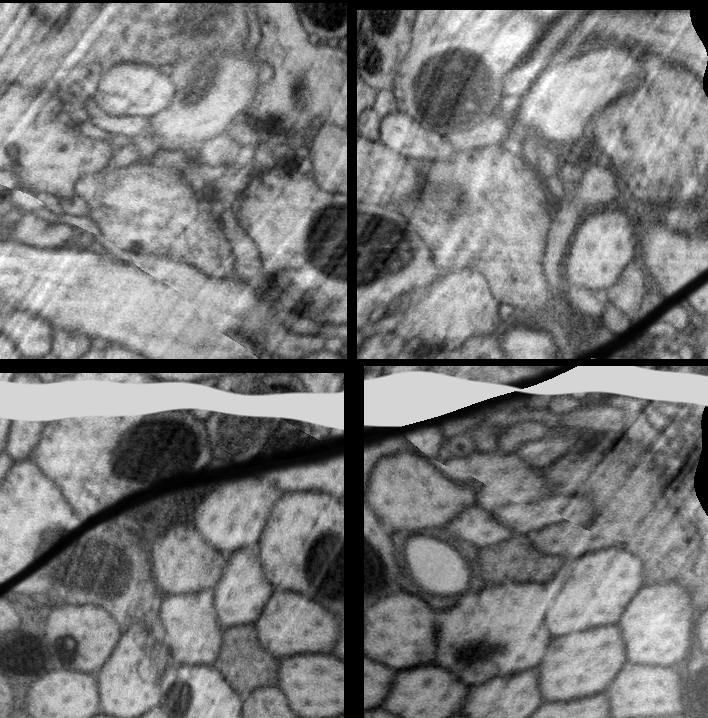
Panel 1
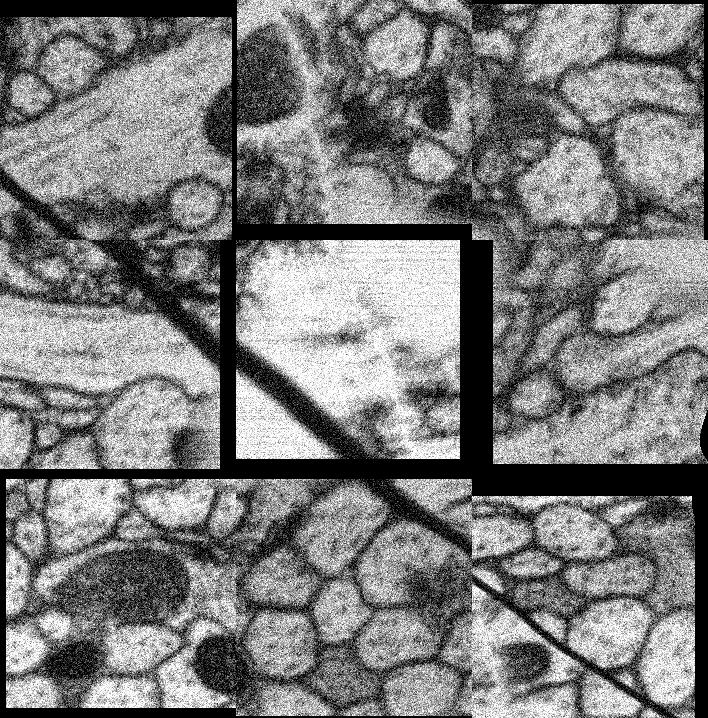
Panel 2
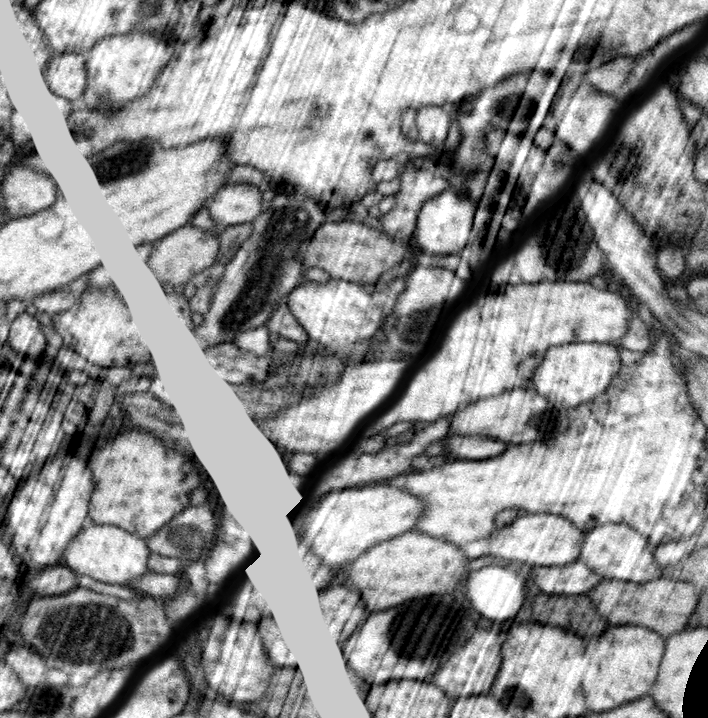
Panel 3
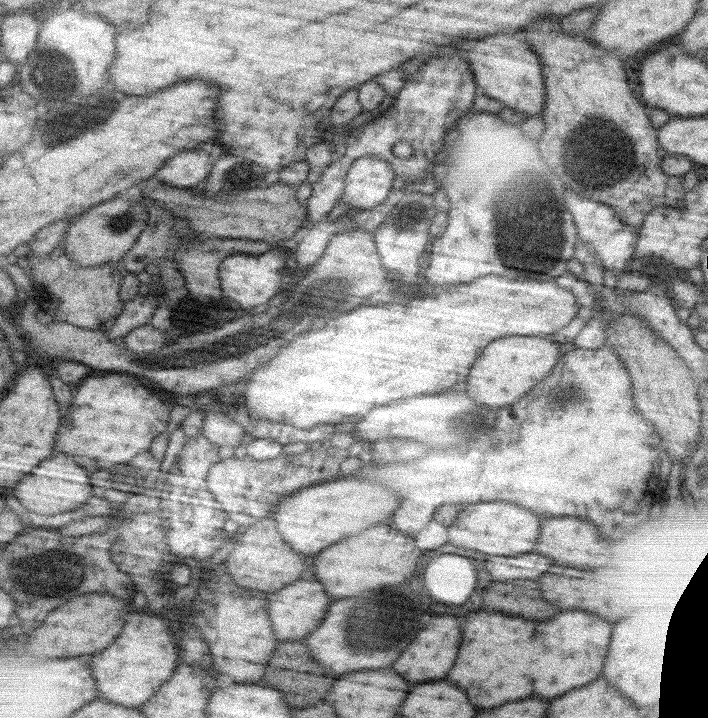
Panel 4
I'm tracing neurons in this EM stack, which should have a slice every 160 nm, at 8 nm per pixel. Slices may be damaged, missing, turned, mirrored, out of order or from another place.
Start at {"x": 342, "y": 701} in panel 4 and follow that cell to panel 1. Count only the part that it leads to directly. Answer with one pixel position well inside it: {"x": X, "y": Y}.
{"x": 315, "y": 687}

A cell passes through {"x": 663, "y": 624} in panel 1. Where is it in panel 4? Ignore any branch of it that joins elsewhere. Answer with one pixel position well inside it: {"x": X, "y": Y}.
{"x": 644, "y": 661}

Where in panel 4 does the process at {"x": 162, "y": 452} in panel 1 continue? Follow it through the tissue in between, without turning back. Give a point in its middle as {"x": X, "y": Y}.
{"x": 112, "y": 418}

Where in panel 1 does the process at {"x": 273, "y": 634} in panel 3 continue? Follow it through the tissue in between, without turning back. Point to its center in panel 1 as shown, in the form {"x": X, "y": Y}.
{"x": 242, "y": 591}

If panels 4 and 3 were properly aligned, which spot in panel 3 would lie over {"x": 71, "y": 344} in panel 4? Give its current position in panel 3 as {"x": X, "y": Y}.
{"x": 101, "y": 400}

